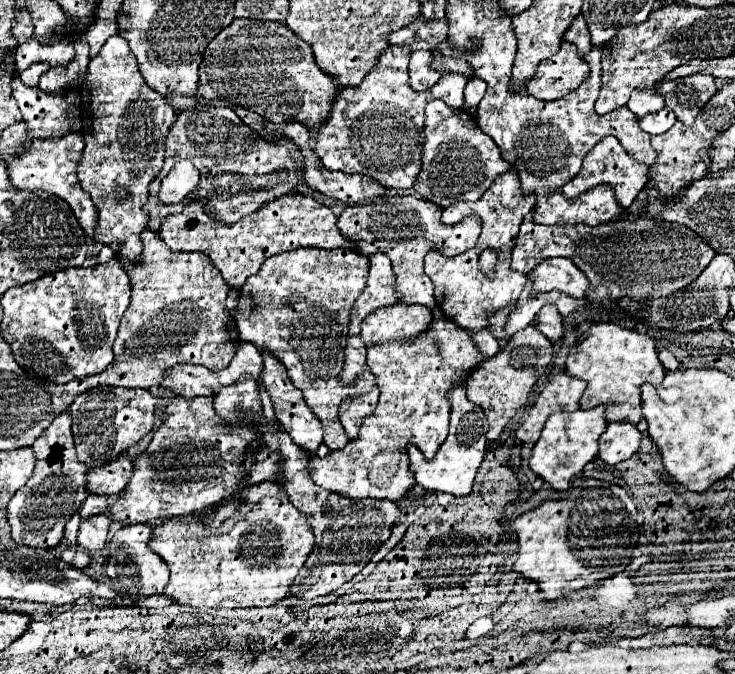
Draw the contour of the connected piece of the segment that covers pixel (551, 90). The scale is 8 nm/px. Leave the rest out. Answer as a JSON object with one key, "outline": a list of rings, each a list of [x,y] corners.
{"outline":[[[563,41],[557,55],[539,63],[535,77],[527,83],[529,95],[553,101],[565,97],[569,91],[579,87],[589,75],[589,65],[577,53],[577,47]]]}

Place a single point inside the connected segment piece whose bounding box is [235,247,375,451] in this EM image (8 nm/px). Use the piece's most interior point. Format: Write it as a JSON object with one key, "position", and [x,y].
{"position":[297,307]}

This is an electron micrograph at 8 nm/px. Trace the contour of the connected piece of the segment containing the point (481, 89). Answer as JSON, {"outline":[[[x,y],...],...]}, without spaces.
{"outline":[[[477,77],[475,79],[469,79],[469,83],[465,87],[465,103],[469,107],[477,107],[479,101],[483,99],[483,95],[485,95],[485,89],[487,89],[487,83],[485,81],[481,81]]]}

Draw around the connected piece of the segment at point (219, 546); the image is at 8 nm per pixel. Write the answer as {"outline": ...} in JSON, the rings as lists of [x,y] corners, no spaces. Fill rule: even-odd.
{"outline":[[[277,483],[249,485],[243,505],[219,529],[201,527],[195,519],[167,519],[153,531],[149,547],[167,563],[171,577],[165,595],[191,607],[269,607],[289,595],[291,583],[313,549],[313,531],[307,515],[295,509]]]}

